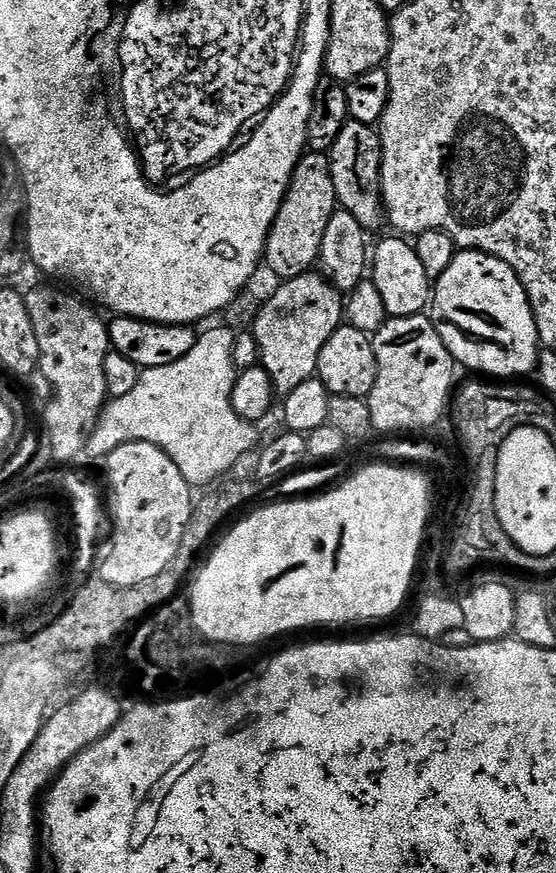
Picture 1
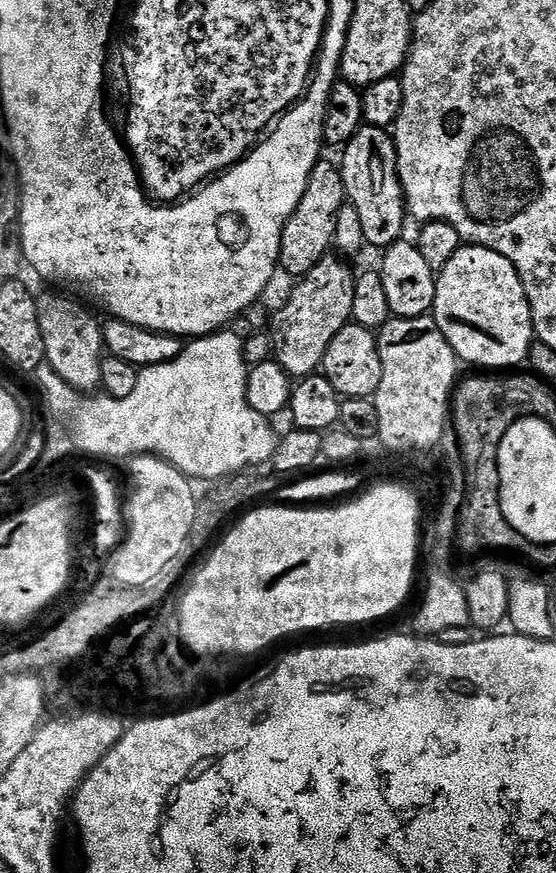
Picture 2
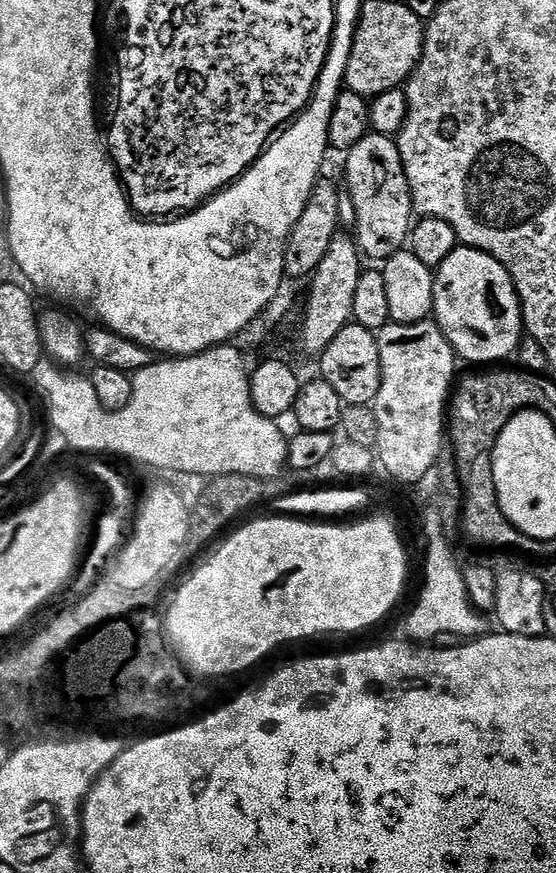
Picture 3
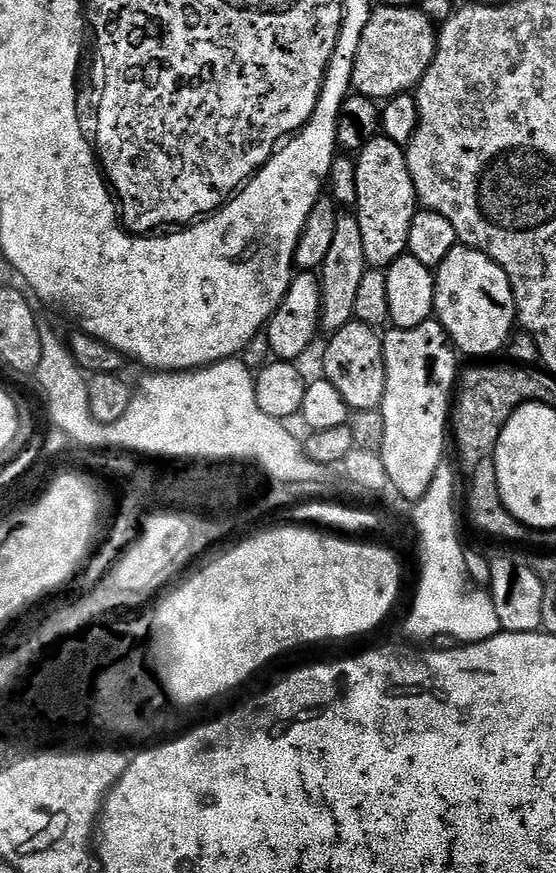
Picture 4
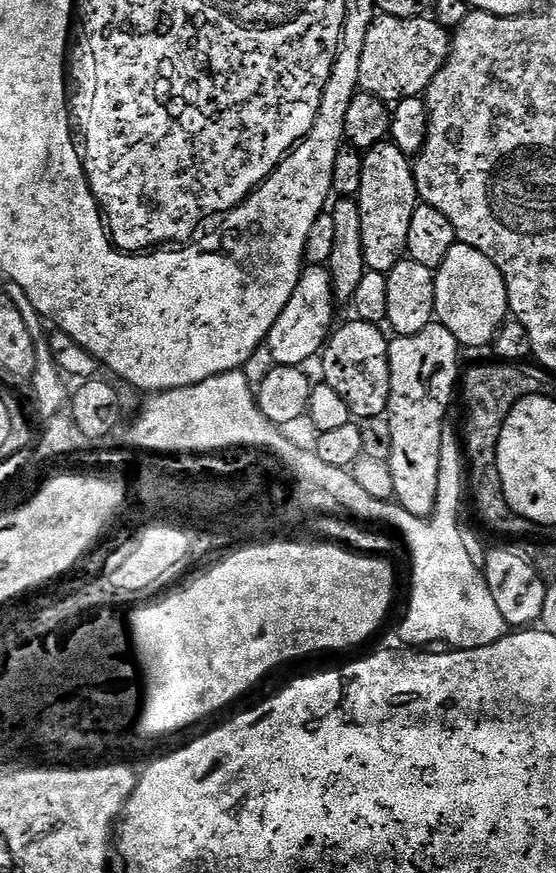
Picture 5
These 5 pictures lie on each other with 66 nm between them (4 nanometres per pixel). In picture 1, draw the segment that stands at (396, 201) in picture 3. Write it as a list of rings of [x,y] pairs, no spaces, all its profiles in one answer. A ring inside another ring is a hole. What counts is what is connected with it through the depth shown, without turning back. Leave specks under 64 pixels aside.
[[[349,119],[342,134],[338,134],[331,146],[330,159],[337,205],[349,211],[368,234],[373,234],[382,226],[385,227],[384,198],[380,194],[382,146],[379,131],[373,125]]]

